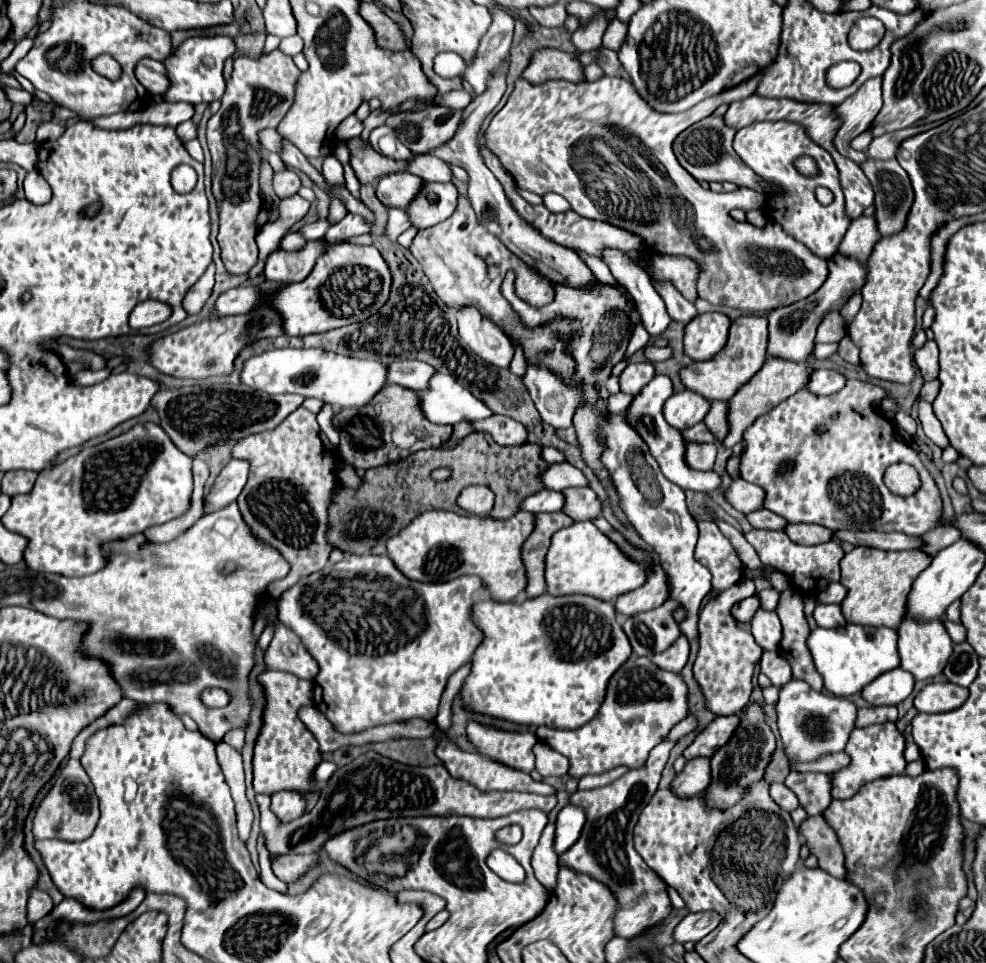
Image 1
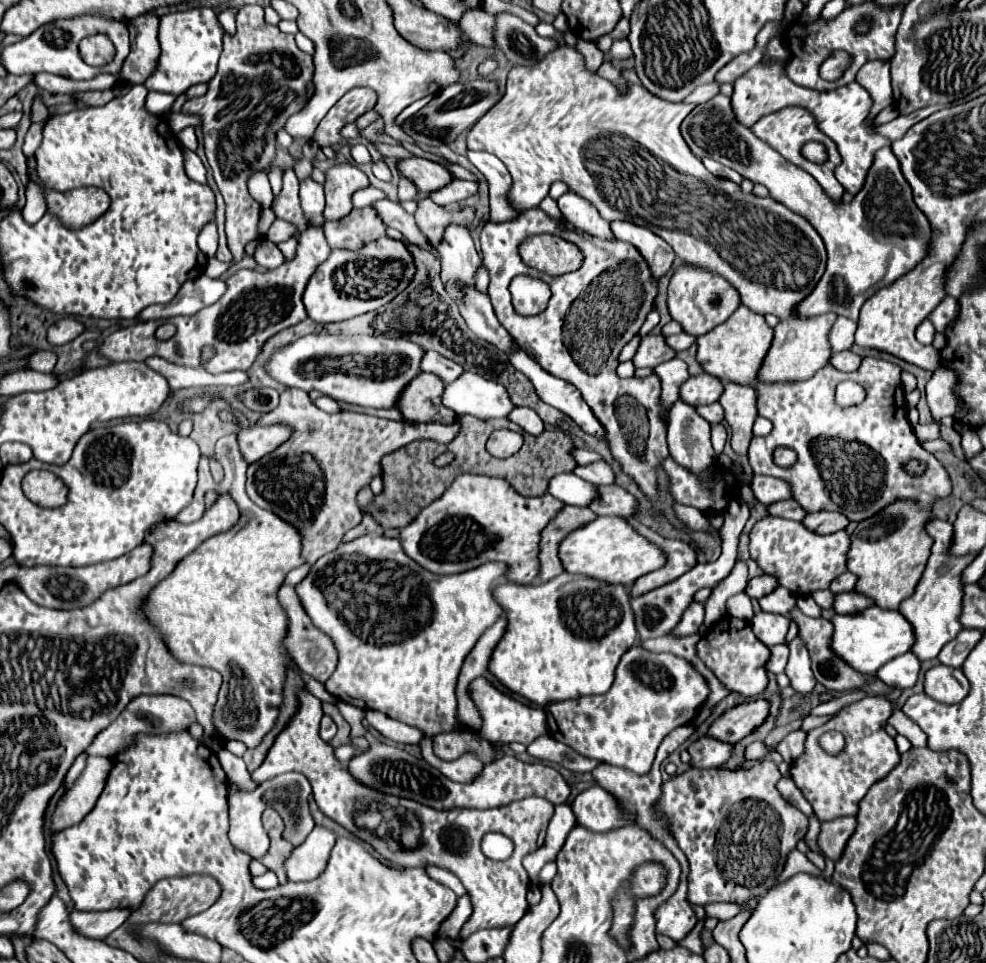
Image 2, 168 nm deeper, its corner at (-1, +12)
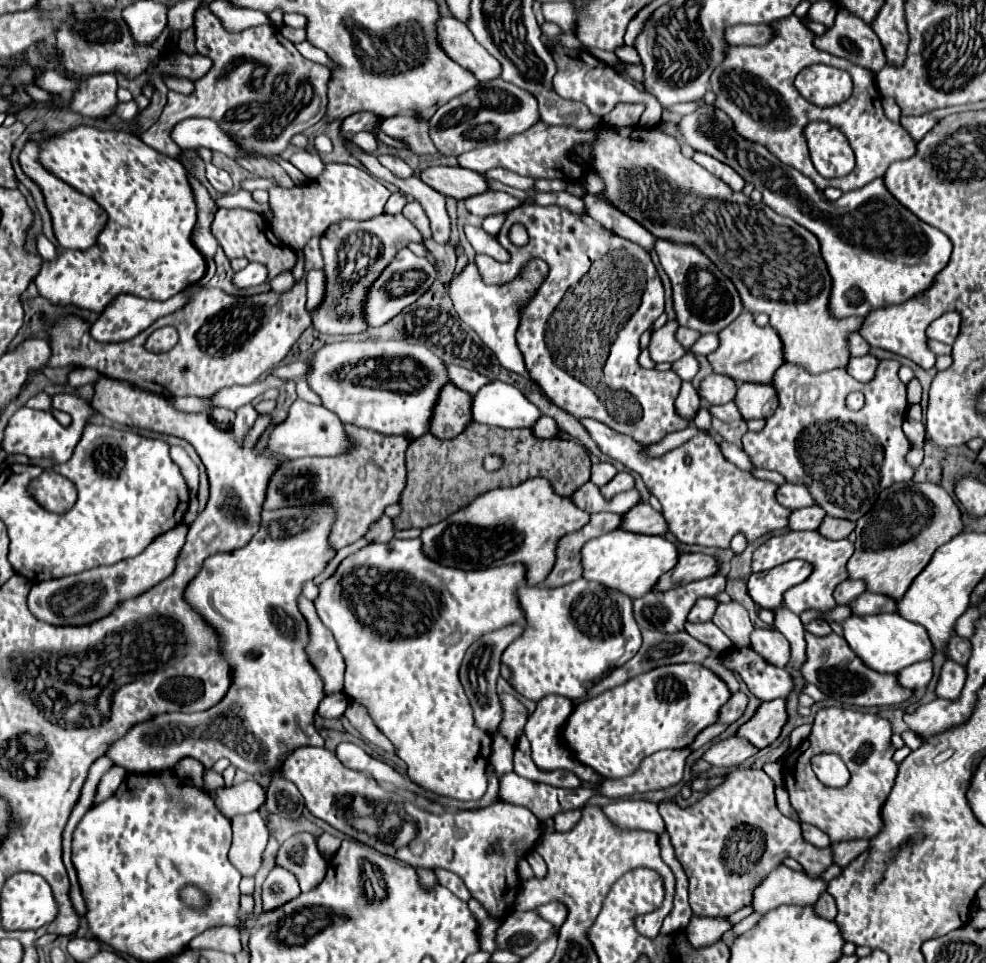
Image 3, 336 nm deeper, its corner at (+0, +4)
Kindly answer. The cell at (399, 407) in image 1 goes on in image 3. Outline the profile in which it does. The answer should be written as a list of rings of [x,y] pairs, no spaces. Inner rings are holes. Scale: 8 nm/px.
[[[453,384],[441,388],[437,408],[433,408],[433,420],[429,432],[437,438],[455,438],[471,422],[471,394],[459,390]]]

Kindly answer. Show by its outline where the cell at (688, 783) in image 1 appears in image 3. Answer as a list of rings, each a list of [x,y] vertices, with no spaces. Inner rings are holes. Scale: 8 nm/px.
[[[727,738],[727,740],[719,740],[717,744],[713,744],[705,754],[703,760],[707,760],[711,766],[721,766],[721,768],[731,768],[741,764],[743,760],[751,758],[753,754],[757,754],[759,748],[755,748],[753,744],[749,744],[747,740],[741,738]]]

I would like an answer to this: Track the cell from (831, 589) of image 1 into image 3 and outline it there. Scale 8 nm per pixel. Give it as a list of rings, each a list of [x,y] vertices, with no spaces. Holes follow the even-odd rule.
[[[843,580],[835,592],[833,592],[833,598],[837,600],[837,604],[849,604],[853,598],[857,598],[859,594],[865,592],[865,582],[863,580]]]

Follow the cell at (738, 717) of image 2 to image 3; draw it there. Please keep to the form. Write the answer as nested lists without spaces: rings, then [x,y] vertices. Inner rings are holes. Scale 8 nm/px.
[[[783,698],[763,702],[757,708],[757,712],[745,724],[739,726],[735,736],[751,740],[751,744],[757,748],[765,748],[779,736],[785,720],[787,720],[787,712]]]

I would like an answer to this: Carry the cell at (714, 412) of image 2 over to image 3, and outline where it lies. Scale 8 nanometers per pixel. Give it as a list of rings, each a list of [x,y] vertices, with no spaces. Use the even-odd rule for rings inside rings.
[[[727,402],[727,404],[721,404],[721,406],[711,406],[709,414],[715,416],[717,420],[721,420],[721,422],[741,420],[741,414],[739,414],[739,410],[737,410],[737,406],[733,402]]]

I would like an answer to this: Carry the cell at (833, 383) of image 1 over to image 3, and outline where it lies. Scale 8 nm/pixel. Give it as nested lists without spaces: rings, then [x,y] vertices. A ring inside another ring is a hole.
[[[861,356],[861,358],[851,358],[849,364],[847,364],[847,372],[859,380],[859,382],[869,382],[875,374],[875,368],[877,368],[877,358],[873,356]]]

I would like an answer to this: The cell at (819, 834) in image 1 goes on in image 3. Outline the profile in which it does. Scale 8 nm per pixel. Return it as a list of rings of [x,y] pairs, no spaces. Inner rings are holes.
[[[843,840],[841,844],[831,844],[833,862],[845,868],[853,858],[857,858],[869,846],[867,840]]]

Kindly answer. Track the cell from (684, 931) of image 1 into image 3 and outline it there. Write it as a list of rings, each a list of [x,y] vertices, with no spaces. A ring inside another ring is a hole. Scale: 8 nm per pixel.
[[[779,864],[767,880],[755,888],[751,908],[753,912],[765,914],[783,904],[815,904],[825,888],[827,882],[807,876],[803,870],[797,872],[785,864]]]

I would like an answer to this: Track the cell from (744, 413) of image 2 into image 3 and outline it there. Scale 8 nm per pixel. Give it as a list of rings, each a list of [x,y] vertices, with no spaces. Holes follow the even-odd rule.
[[[739,384],[733,402],[745,422],[767,420],[777,408],[777,394],[769,384]]]

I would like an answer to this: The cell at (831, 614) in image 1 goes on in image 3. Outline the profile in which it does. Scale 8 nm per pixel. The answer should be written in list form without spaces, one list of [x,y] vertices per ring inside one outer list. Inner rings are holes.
[[[863,592],[857,600],[853,600],[853,604],[849,604],[849,608],[855,616],[895,612],[895,606],[897,606],[897,602],[893,598],[887,598],[883,594],[871,594],[871,592]]]

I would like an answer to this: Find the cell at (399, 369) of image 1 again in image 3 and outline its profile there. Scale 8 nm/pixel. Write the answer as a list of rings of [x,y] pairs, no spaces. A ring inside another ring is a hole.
[[[445,364],[447,372],[449,372],[449,382],[453,382],[457,388],[473,394],[477,392],[477,388],[481,388],[483,384],[487,384],[489,380],[473,370],[467,370],[467,368],[461,368],[461,366],[453,366],[453,364]]]

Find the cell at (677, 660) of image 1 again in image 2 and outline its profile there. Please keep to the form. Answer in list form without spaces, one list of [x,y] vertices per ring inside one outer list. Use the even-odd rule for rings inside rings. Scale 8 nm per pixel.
[[[692,602],[688,606],[688,610],[684,612],[680,624],[674,628],[674,632],[678,632],[678,636],[688,636],[688,634],[696,634],[698,628],[704,622],[704,604],[700,602]]]

